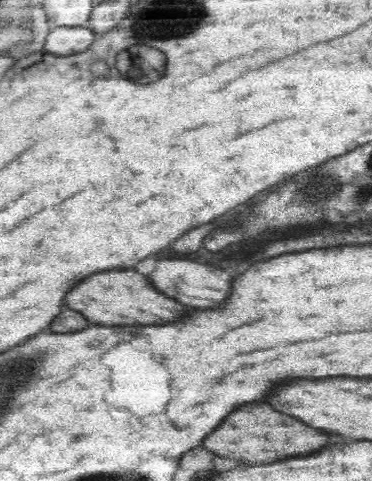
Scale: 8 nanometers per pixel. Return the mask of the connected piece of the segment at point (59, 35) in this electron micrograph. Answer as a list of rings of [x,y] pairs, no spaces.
[[[83,26],[51,27],[46,36],[43,52],[66,56],[84,52],[96,38],[96,33]]]

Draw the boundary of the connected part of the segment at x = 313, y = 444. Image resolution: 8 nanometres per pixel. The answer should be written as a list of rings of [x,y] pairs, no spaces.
[[[258,404],[258,408],[242,408],[242,412],[234,412],[234,416],[226,418],[216,430],[218,432],[210,432],[199,446],[219,456],[246,464],[294,459],[294,456],[310,455],[334,444],[332,436],[322,434],[320,429],[312,428],[293,416],[278,412],[269,404]]]

